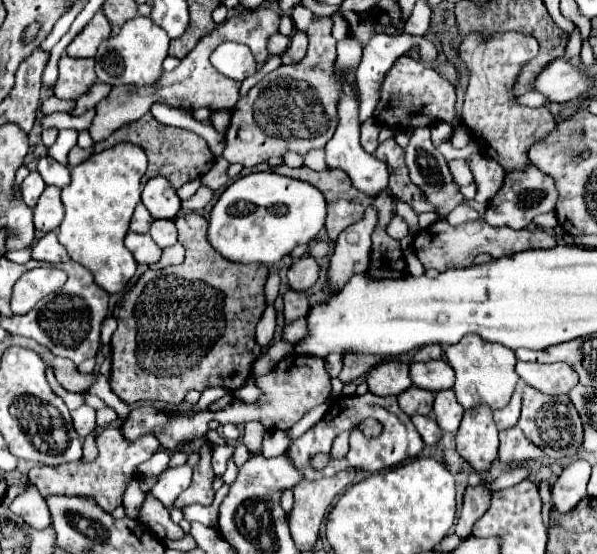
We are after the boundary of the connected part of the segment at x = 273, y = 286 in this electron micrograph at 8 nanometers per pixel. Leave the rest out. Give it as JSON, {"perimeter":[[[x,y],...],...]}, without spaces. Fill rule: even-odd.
{"perimeter":[[[271,273],[269,279],[267,279],[267,285],[265,285],[265,301],[267,301],[267,305],[275,303],[277,293],[279,293],[279,275]]]}

